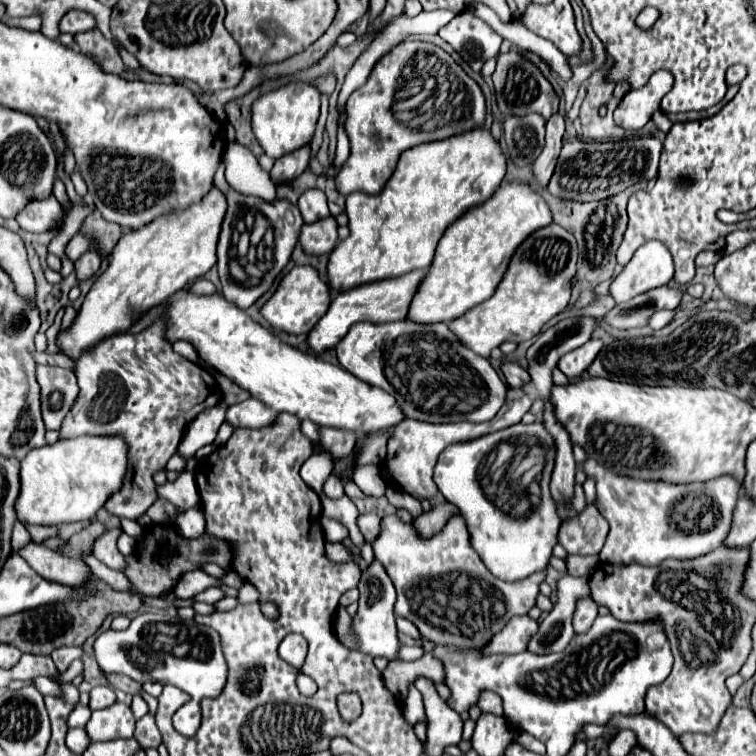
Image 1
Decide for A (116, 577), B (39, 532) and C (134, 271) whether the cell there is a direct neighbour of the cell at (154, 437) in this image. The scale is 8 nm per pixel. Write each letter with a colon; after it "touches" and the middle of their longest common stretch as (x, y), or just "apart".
A: apart
B: apart
C: touches (98, 342)

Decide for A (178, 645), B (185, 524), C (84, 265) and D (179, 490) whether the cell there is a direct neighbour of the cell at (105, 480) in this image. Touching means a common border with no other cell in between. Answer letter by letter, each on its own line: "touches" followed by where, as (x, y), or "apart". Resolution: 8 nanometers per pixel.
A: apart
B: apart
C: apart
D: apart

